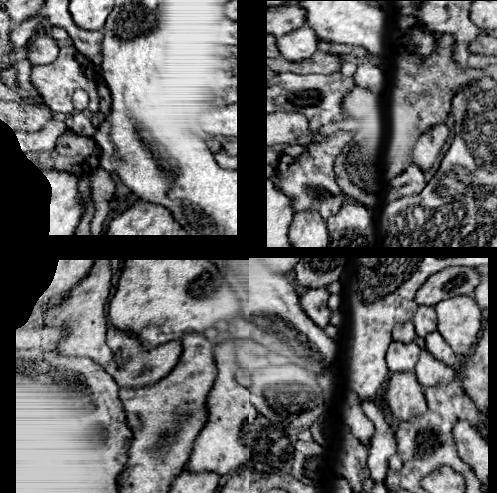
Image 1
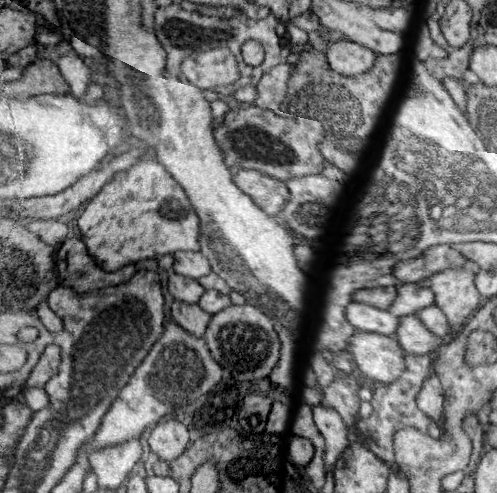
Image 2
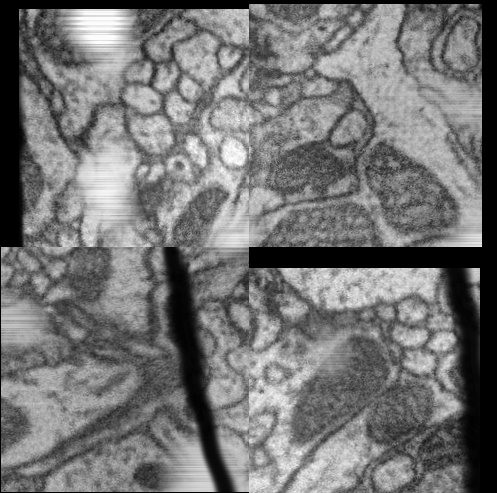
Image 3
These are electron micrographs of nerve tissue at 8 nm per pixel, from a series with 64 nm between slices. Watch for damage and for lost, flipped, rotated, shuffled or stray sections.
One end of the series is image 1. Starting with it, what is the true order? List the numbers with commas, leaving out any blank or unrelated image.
1, 2, 3

